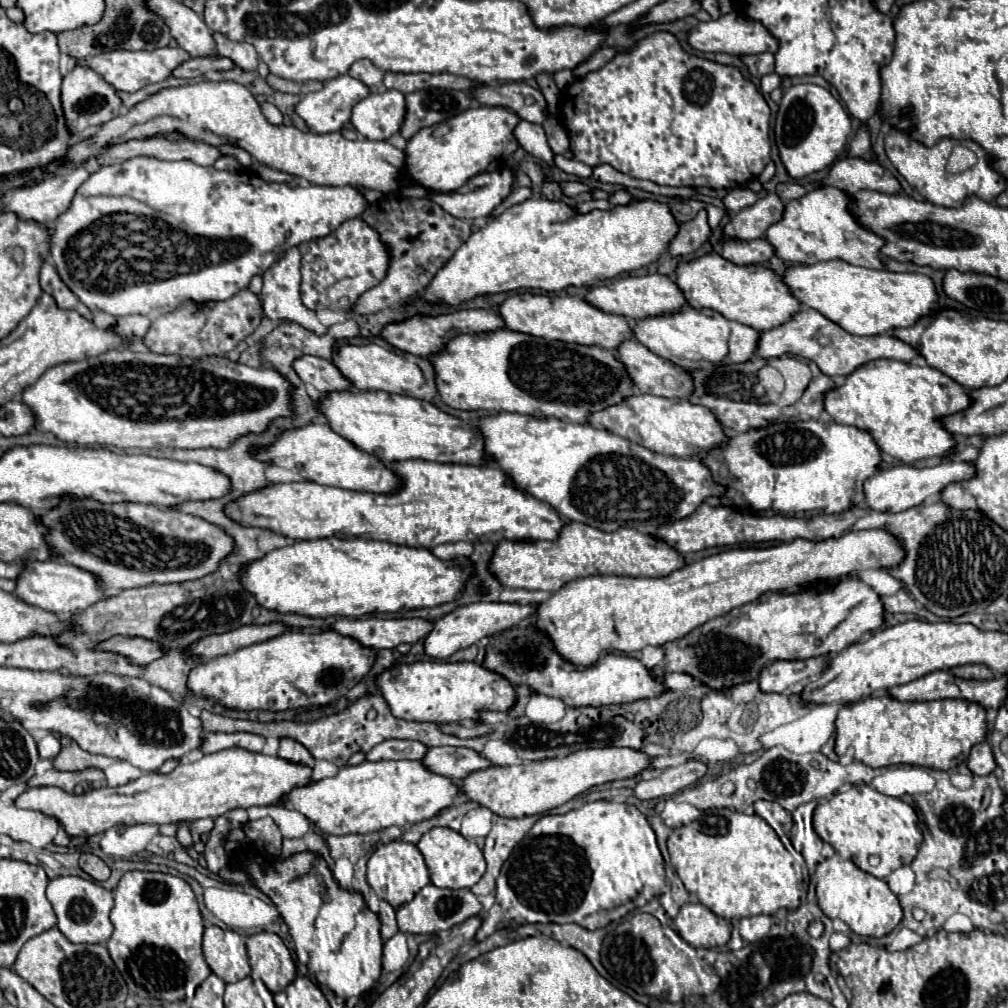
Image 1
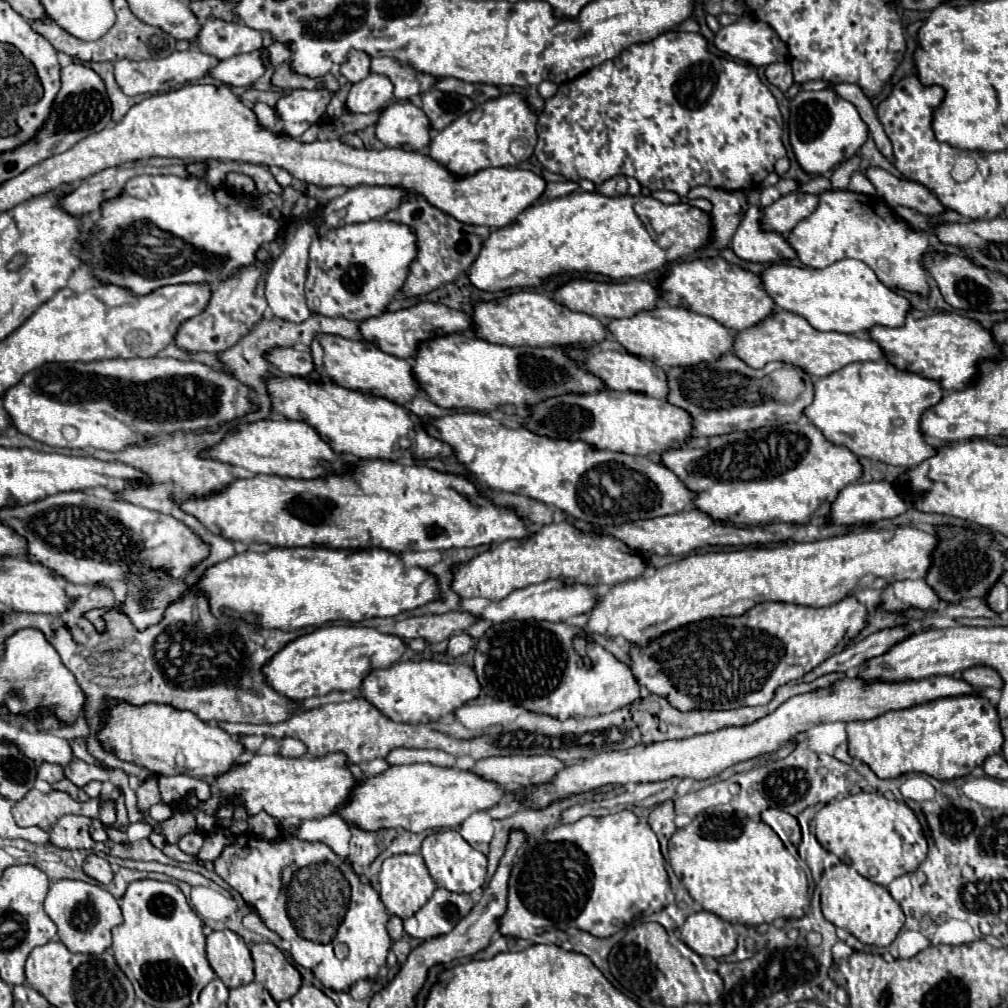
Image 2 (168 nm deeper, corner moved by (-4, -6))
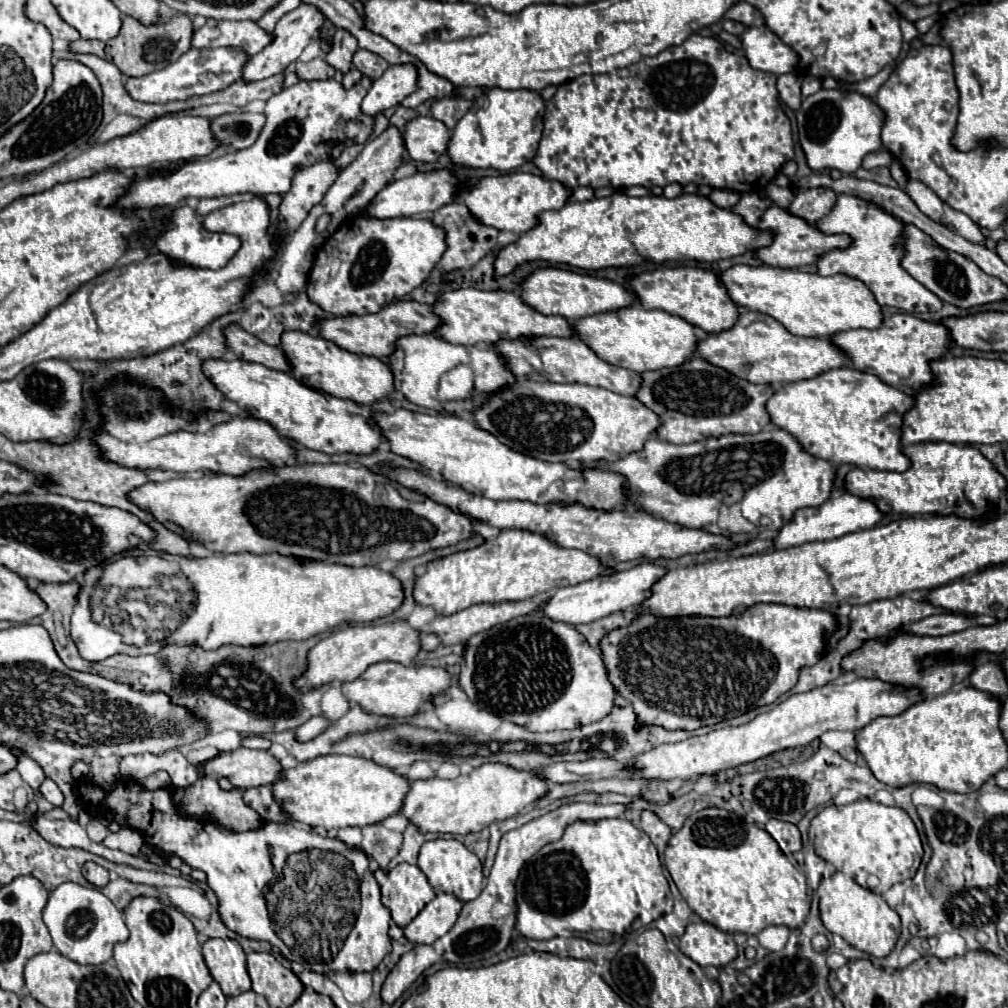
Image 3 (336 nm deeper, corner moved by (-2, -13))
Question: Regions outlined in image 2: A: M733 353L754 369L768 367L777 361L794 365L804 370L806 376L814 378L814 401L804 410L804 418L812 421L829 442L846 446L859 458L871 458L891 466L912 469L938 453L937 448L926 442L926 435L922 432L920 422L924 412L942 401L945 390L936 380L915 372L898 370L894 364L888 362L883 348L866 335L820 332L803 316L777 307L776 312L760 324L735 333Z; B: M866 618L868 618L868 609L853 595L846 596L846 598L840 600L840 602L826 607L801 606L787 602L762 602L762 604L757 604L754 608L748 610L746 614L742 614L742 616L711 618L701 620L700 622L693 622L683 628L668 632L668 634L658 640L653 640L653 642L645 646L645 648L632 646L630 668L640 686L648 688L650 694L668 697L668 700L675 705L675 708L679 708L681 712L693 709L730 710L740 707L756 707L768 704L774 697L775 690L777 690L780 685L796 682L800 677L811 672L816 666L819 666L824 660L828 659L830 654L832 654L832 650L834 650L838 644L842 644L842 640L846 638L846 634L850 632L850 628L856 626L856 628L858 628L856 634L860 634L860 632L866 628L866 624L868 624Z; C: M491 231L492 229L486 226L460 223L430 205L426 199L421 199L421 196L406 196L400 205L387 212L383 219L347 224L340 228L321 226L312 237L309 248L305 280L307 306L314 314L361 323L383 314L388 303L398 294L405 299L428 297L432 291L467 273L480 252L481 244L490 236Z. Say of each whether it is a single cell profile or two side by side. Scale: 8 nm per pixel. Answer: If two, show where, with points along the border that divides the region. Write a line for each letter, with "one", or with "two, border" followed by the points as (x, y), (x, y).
A: two, border (885, 359), (855, 361), (832, 371), (828, 375), (814, 378)
B: one
C: two, border (384, 219), (407, 225), (415, 236), (416, 255), (408, 265), (400, 293)

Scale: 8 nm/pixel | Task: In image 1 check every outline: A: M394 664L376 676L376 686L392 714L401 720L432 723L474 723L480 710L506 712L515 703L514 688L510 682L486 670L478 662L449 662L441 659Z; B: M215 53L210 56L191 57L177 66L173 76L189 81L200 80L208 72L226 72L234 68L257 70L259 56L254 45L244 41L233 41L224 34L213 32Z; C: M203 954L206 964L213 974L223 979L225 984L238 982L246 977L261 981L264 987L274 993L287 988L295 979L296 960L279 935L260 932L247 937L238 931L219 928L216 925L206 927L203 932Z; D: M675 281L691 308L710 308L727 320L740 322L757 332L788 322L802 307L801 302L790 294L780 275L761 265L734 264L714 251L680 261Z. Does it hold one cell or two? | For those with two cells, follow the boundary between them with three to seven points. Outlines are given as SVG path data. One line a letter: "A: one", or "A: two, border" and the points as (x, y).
A: one
B: two, border (215, 53), (220, 56), (229, 57), (236, 66)
C: two, border (245, 936), (245, 951), (250, 967), (250, 976)
D: one

